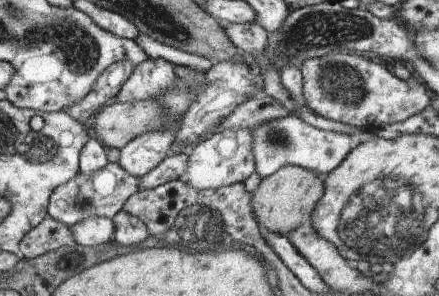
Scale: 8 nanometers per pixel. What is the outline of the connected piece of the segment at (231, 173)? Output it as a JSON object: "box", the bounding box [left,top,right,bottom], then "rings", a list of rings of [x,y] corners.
{"box":[182,128,256,191],"rings":[[[250,128],[228,129],[216,132],[190,149],[189,159],[182,181],[197,191],[218,190],[223,186],[245,183],[256,171],[256,155],[253,151],[254,135]]]}

